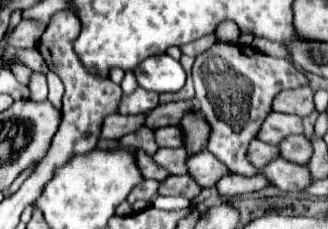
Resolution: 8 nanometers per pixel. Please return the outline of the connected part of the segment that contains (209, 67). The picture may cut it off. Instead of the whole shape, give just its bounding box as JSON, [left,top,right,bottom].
[192,43,308,177]

